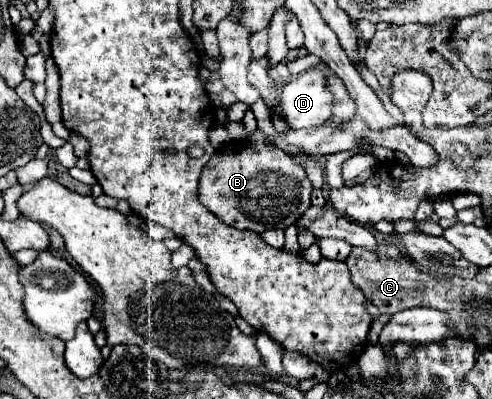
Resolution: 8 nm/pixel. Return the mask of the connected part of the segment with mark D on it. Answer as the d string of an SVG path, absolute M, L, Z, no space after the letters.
M305 70L295 76L289 84L281 88L279 106L283 110L283 118L289 128L301 130L311 128L315 124L325 124L331 118L331 94L325 90L325 74L321 70Z

